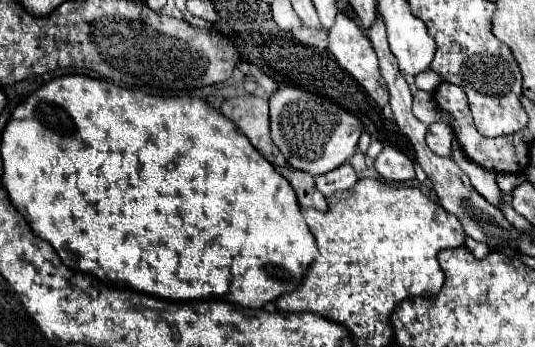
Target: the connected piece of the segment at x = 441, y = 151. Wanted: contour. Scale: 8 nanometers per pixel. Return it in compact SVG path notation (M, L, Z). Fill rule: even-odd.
M435 122L427 130L427 146L437 154L451 158L453 154L453 132L445 122Z

